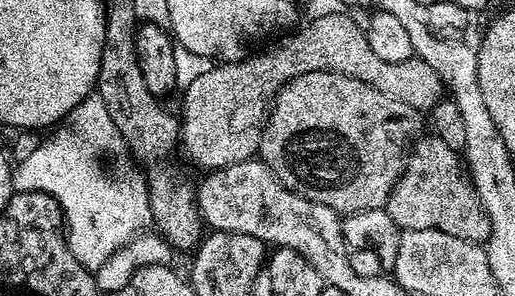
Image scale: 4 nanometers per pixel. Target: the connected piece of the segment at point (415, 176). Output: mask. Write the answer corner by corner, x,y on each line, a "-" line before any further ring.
435,136
428,137
421,138
414,144
413,151
405,162
405,175
402,173
398,177
393,190
389,193
387,209
391,220
395,220
395,224
401,230
438,230
447,232
447,236
459,236
459,240
478,244
488,242
489,218
477,199
477,189
474,188
458,151
452,150

